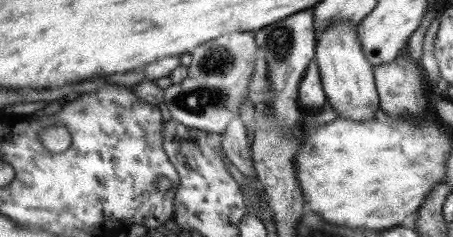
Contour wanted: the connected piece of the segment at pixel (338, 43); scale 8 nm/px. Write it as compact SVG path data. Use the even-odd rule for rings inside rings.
M339 21L337 25L331 23L331 27L323 27L317 37L315 61L318 63L327 106L338 113L339 118L363 122L376 117L380 111L380 100L373 75L374 66L363 53L357 37L357 25Z

